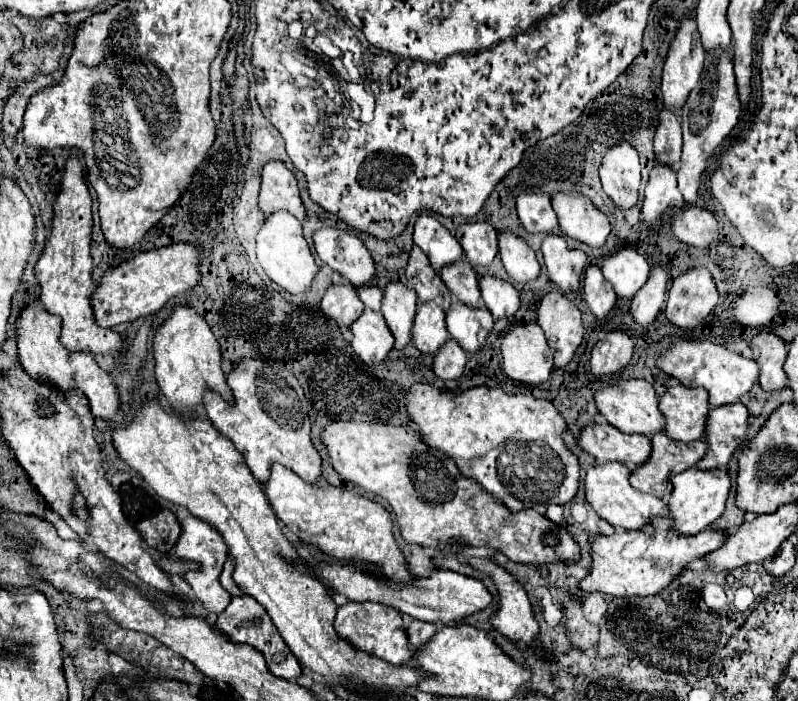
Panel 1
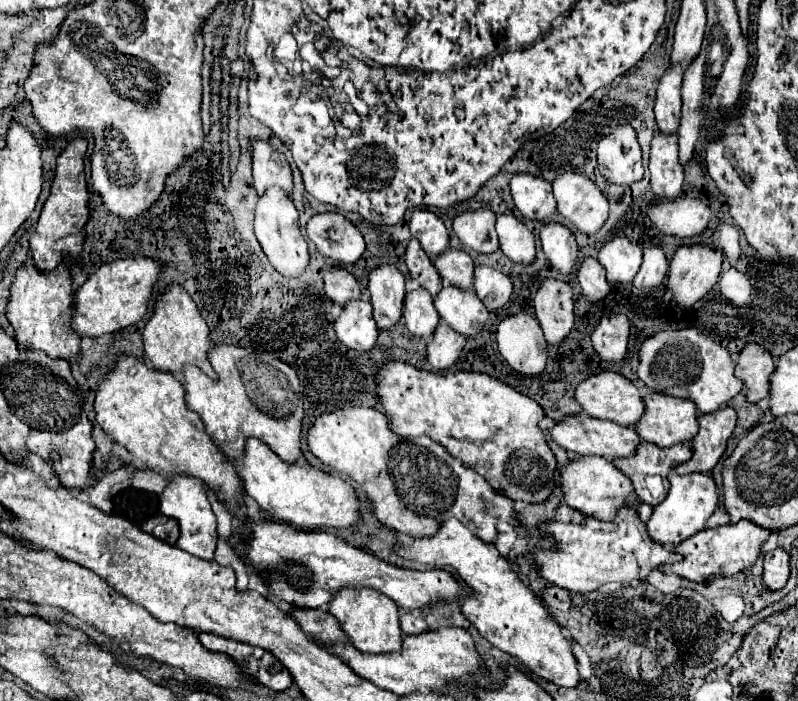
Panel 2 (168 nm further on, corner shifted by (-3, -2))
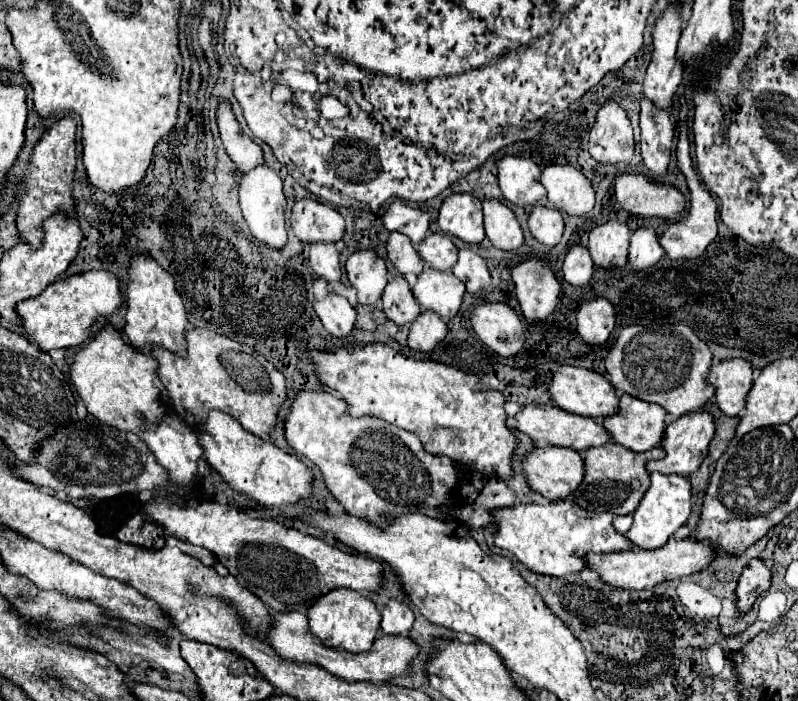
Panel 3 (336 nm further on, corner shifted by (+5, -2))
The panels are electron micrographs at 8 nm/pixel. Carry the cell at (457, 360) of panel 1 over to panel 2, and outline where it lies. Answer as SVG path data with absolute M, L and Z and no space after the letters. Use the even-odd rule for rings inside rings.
M440 322L426 346L428 362L432 364L434 370L446 370L458 360L464 344L466 344L466 338L460 332L452 330L452 328L448 328L448 324Z

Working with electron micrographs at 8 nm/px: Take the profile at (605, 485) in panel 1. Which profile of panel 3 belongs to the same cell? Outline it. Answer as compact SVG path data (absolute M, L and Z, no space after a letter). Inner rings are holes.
M534 448L524 458L524 472L530 486L550 502L566 500L584 478L584 458L572 448Z

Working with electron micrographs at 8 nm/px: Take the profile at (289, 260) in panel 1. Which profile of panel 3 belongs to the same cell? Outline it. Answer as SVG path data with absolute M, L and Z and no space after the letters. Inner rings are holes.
M262 164L246 174L240 174L240 208L242 208L244 220L246 220L252 236L256 240L260 240L262 244L266 244L274 250L282 250L286 246L286 242L288 242L286 220L284 220L286 198L282 192L282 180L276 176L276 172L272 168Z

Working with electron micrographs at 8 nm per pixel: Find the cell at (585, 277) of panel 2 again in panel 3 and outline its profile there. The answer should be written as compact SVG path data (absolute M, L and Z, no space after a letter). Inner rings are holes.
M572 246L562 264L564 280L572 286L588 286L594 274L594 264L584 246Z

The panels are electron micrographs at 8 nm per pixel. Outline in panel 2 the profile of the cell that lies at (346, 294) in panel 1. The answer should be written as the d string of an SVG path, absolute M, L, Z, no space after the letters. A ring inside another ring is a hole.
M332 266L326 276L324 276L324 290L326 296L344 306L348 300L358 300L360 298L360 284L356 278L342 266Z

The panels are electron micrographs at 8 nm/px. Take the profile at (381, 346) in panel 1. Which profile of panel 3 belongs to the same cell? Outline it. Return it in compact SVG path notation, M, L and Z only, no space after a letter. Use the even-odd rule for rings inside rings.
M330 294L324 300L316 300L316 314L332 336L348 336L356 328L358 312L344 296Z

